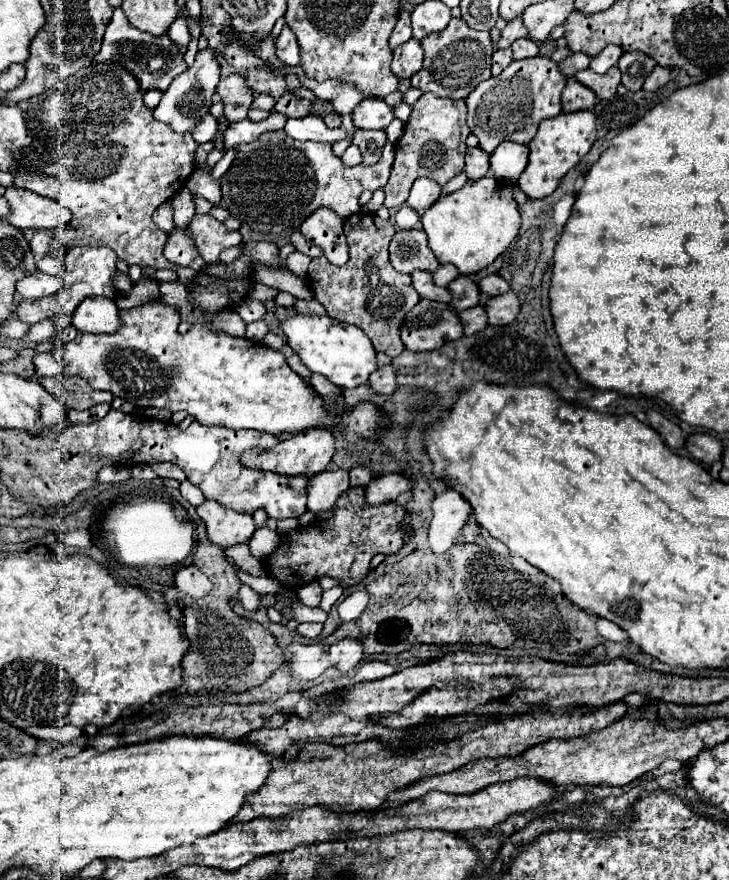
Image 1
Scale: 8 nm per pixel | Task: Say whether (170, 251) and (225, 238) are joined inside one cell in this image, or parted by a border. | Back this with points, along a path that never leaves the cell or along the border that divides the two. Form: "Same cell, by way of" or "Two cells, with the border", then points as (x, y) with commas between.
Two cells, with the border (187, 229), (188, 235), (193, 239), (194, 245), (197, 247), (197, 250), (199, 251), (199, 254), (201, 255), (201, 258), (205, 261), (206, 265)

